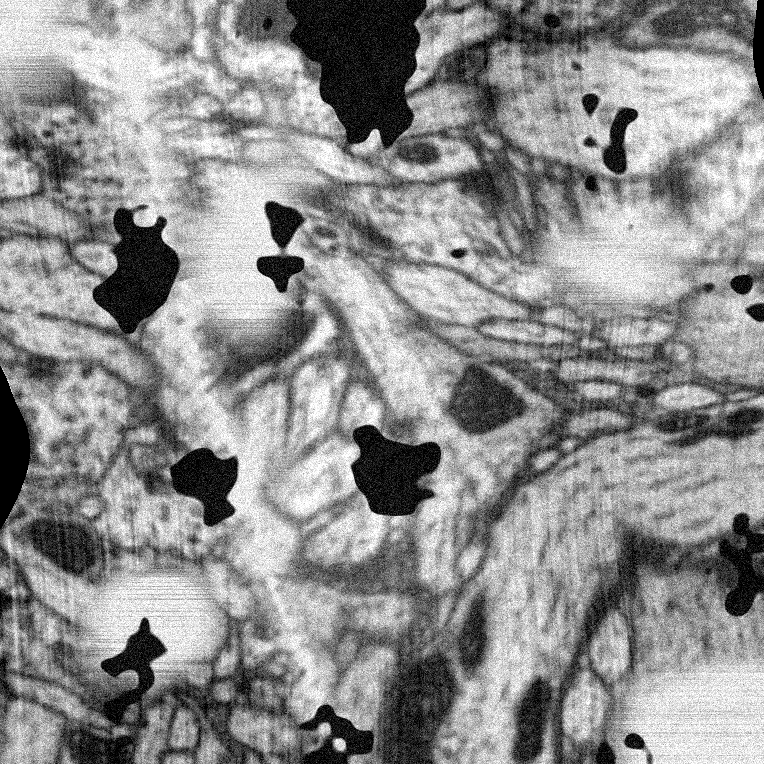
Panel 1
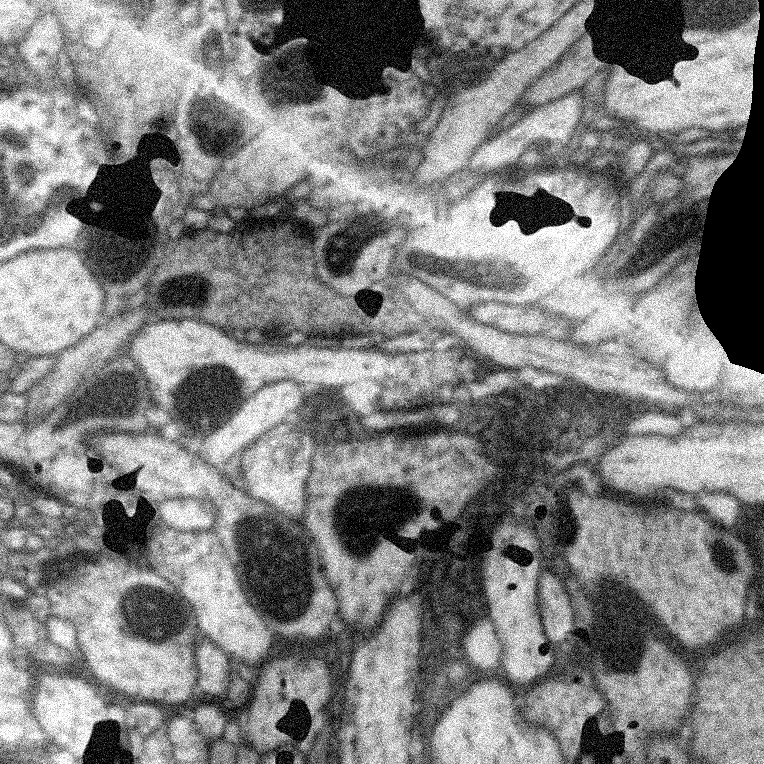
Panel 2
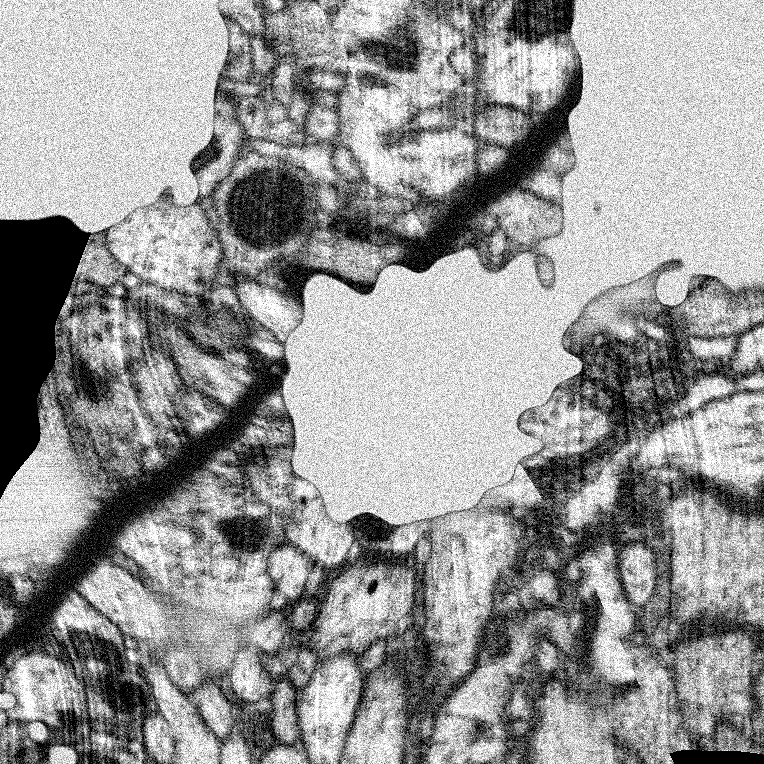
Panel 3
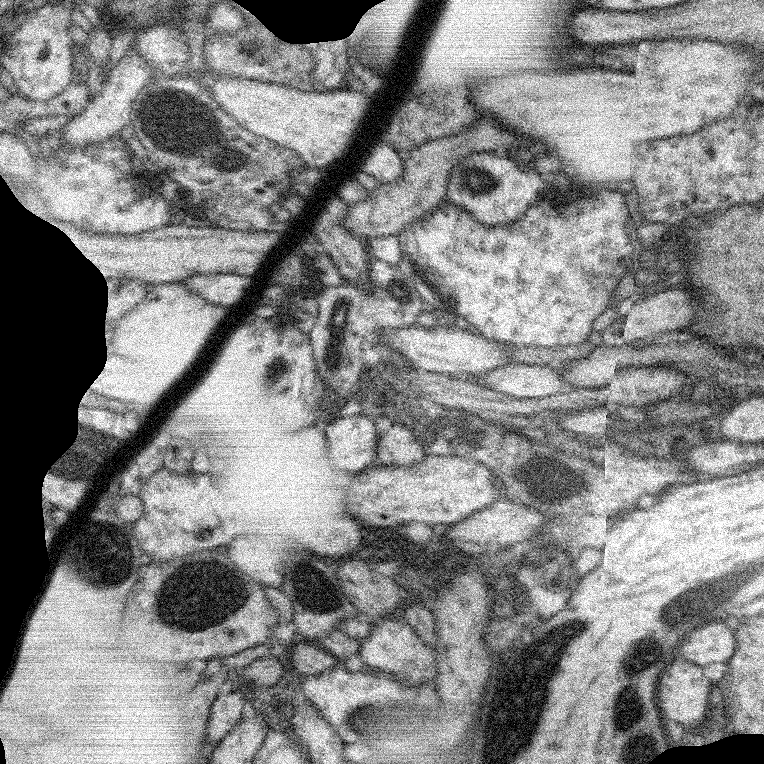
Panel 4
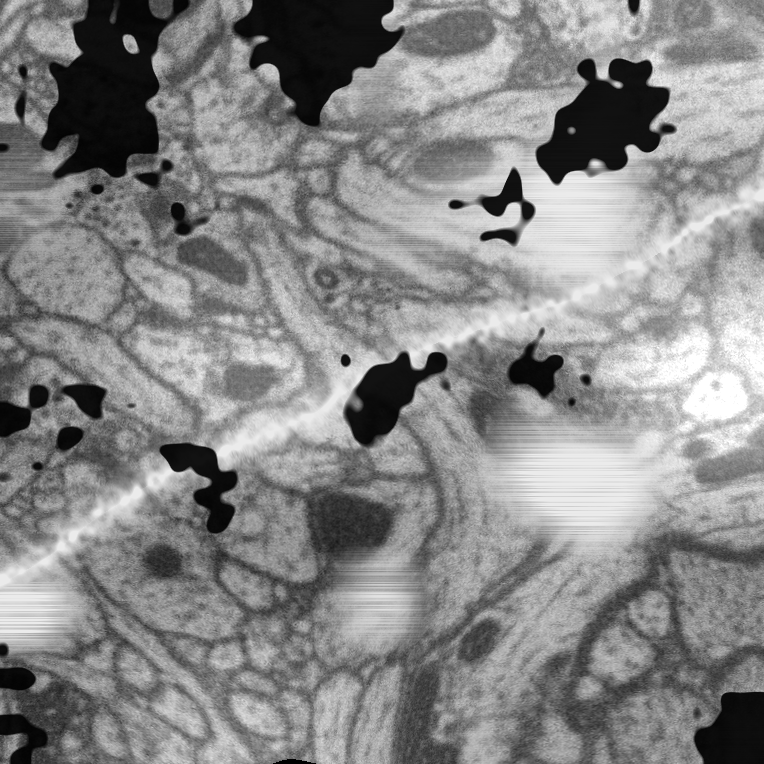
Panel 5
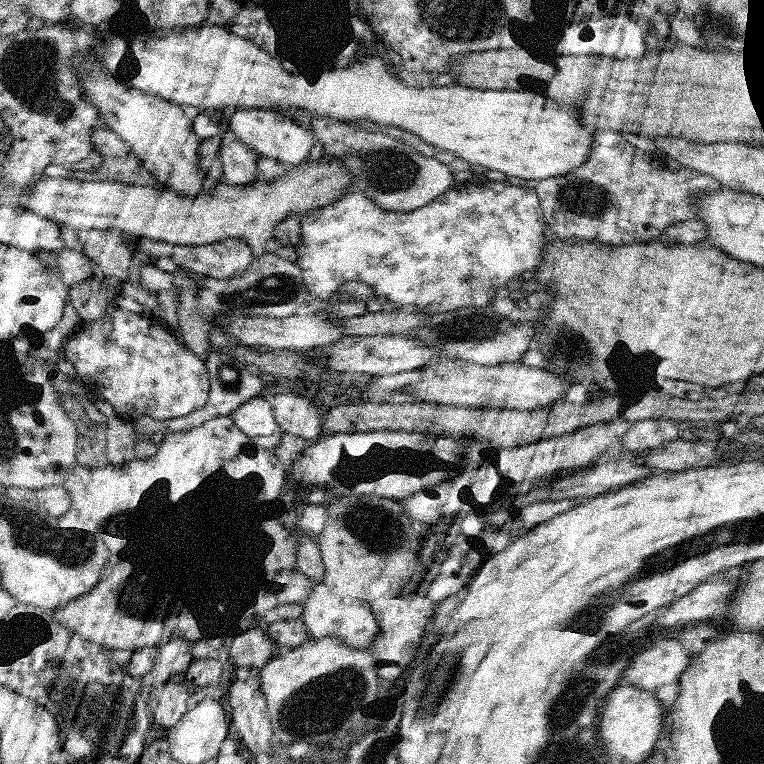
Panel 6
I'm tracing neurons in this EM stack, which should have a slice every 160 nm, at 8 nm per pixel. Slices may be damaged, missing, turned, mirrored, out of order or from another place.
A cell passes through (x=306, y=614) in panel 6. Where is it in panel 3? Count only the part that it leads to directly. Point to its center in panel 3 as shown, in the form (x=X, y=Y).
(x=327, y=705)

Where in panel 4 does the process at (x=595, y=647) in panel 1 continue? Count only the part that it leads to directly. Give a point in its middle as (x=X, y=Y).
(x=712, y=645)

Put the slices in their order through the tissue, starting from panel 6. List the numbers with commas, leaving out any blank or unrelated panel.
6, 4, 1, 5, 3, 2

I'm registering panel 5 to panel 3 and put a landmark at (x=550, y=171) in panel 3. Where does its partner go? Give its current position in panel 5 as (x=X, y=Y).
(x=460, y=242)

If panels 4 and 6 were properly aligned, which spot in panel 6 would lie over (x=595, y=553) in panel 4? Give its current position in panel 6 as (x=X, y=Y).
(x=496, y=536)

